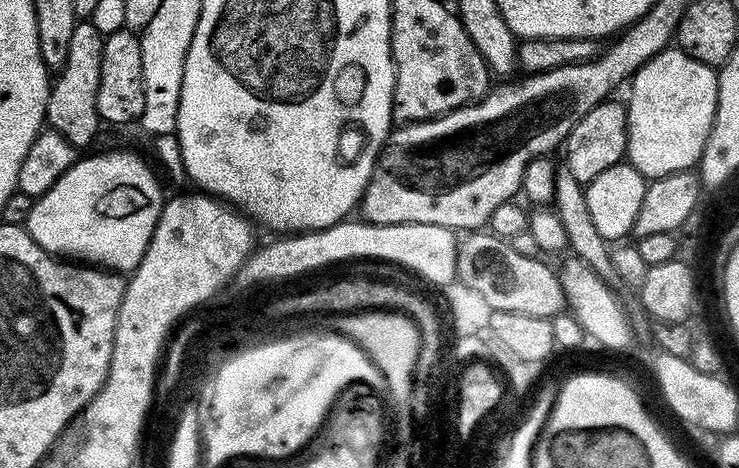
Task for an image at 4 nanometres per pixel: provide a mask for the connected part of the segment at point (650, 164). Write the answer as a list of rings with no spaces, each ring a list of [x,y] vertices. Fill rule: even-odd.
[[[669,46],[663,52],[650,58],[636,71],[630,81],[632,89],[628,92],[626,107],[628,109],[628,150],[627,163],[633,164],[649,181],[662,178],[666,174],[687,172],[695,169],[700,163],[700,155],[704,153],[706,138],[710,138],[710,130],[716,113],[718,102],[717,69],[706,66],[680,48]]]

